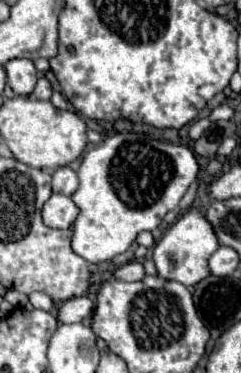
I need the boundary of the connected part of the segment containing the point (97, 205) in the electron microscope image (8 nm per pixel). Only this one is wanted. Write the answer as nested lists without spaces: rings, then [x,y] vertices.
[[[115,132],[107,136],[101,144],[85,152],[79,168],[79,190],[71,196],[79,206],[79,216],[73,228],[73,250],[91,264],[101,264],[123,254],[143,230],[155,230],[169,210],[177,210],[181,198],[185,196],[189,184],[199,174],[199,164],[193,154],[183,144],[173,144],[157,138],[149,138],[137,132]]]

